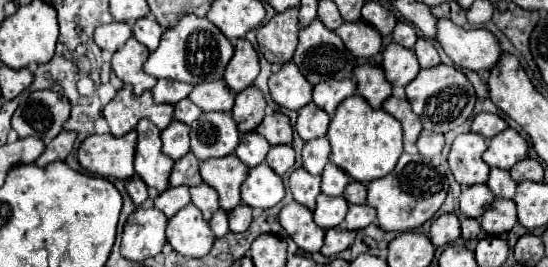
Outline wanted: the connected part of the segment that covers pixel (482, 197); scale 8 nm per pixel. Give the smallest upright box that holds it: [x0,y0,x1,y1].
[459,184,495,218]

